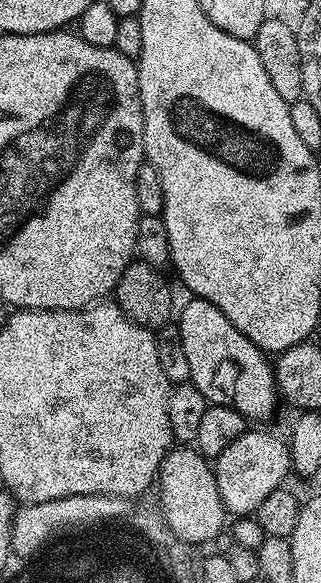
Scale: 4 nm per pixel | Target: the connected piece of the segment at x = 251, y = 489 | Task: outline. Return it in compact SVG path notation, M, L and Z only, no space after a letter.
M246 430L214 457L214 471L225 509L233 517L251 516L274 489L287 481L284 479L292 472L292 453L289 445L285 441L283 444L274 433Z

